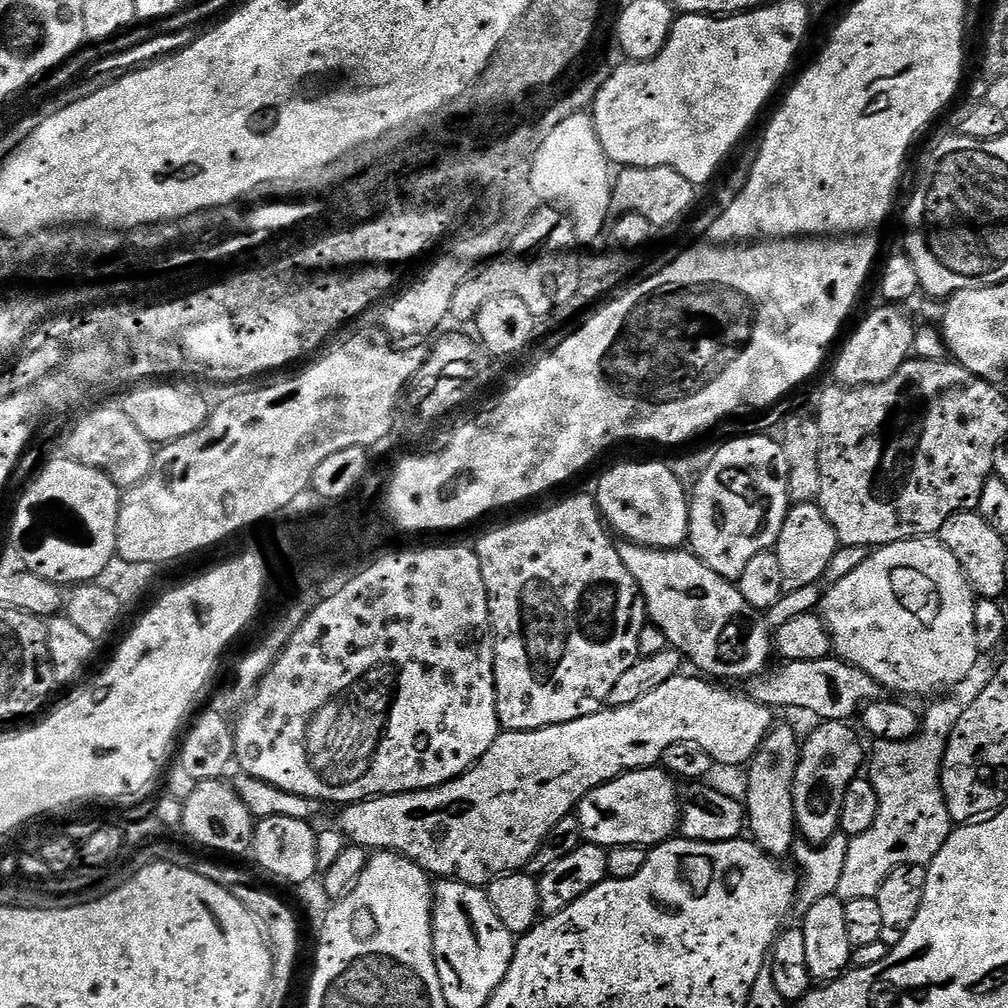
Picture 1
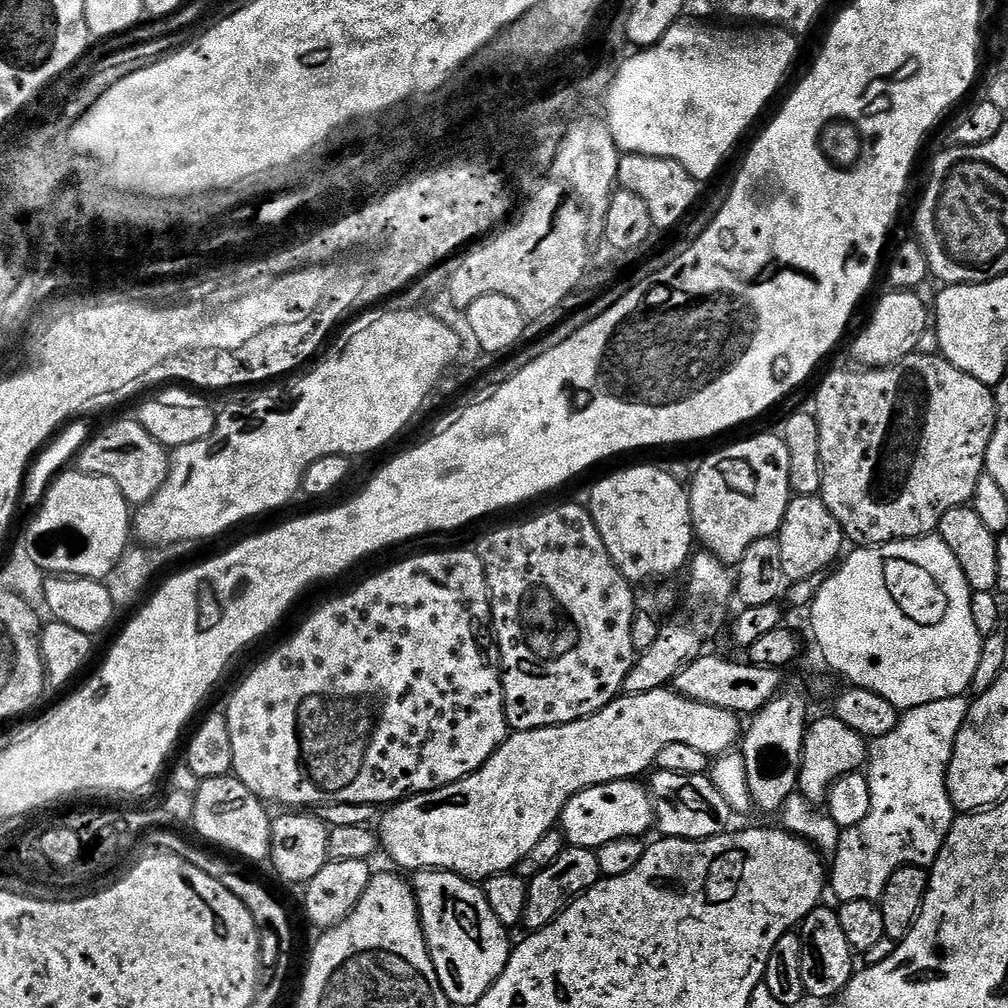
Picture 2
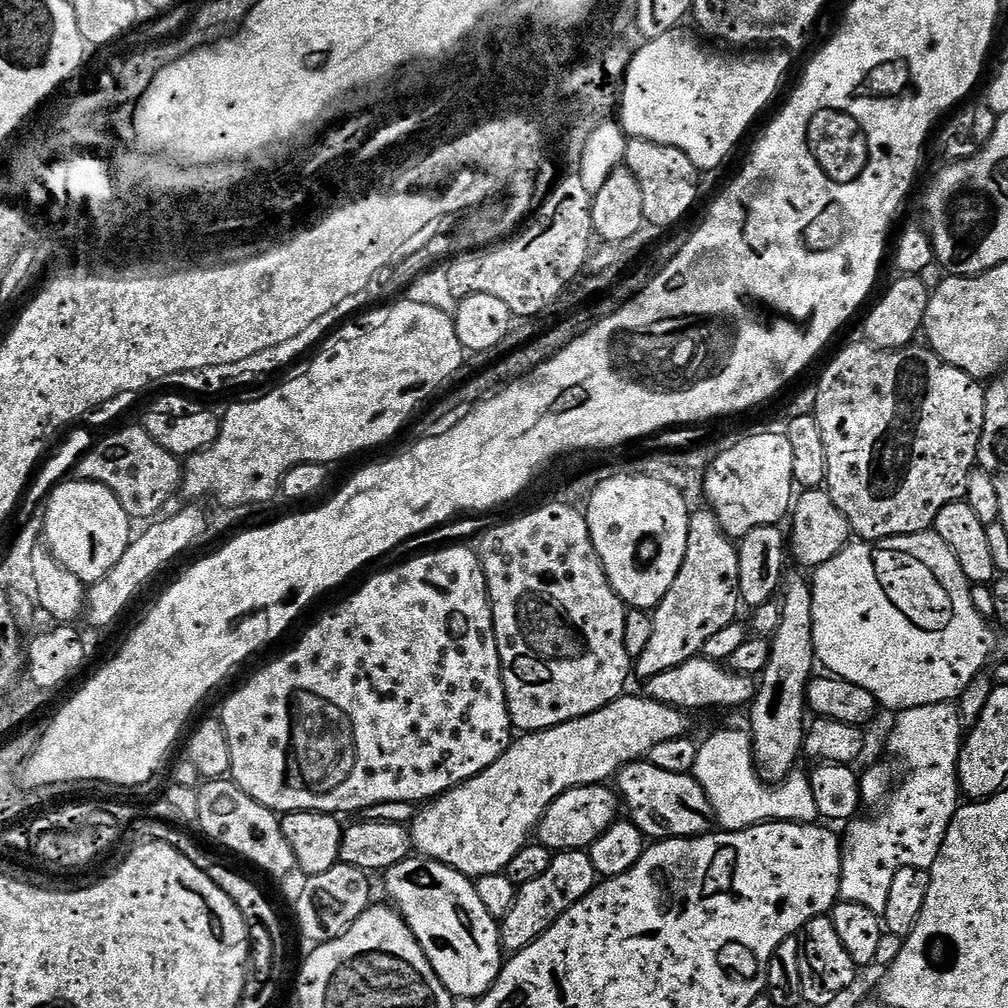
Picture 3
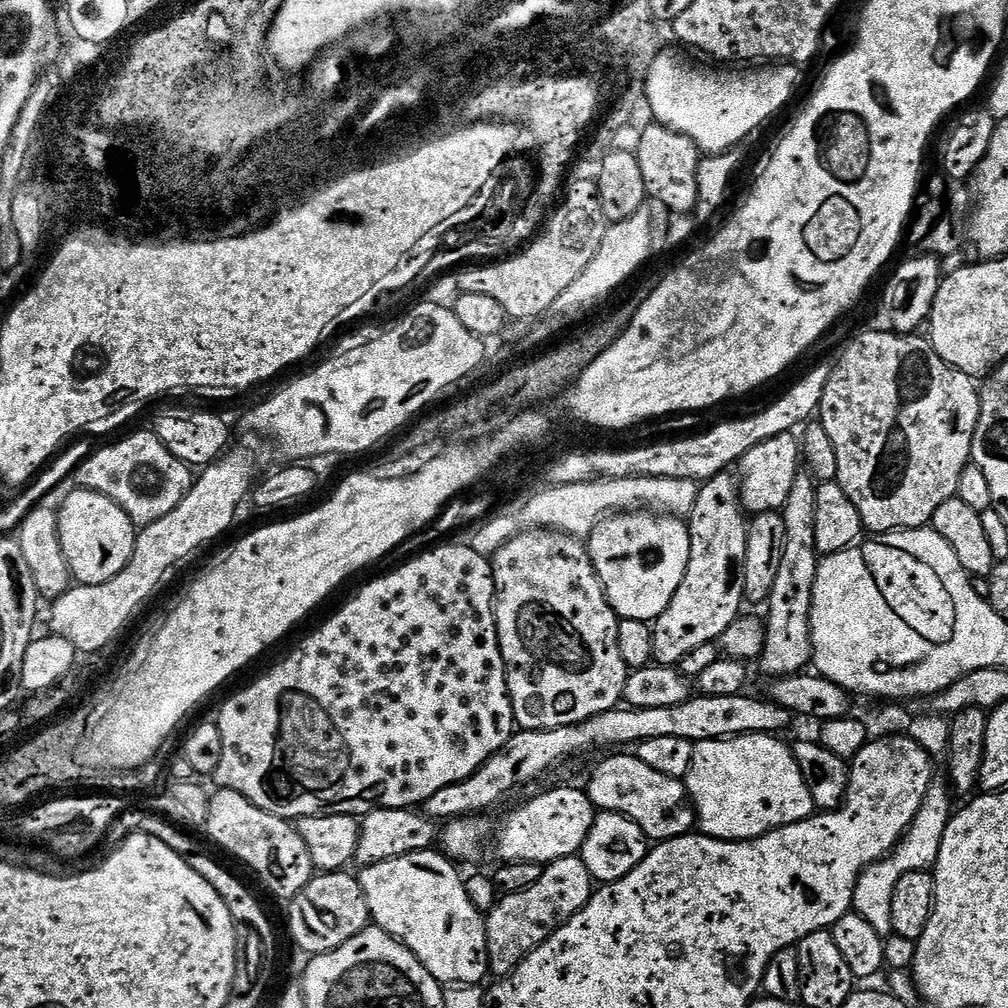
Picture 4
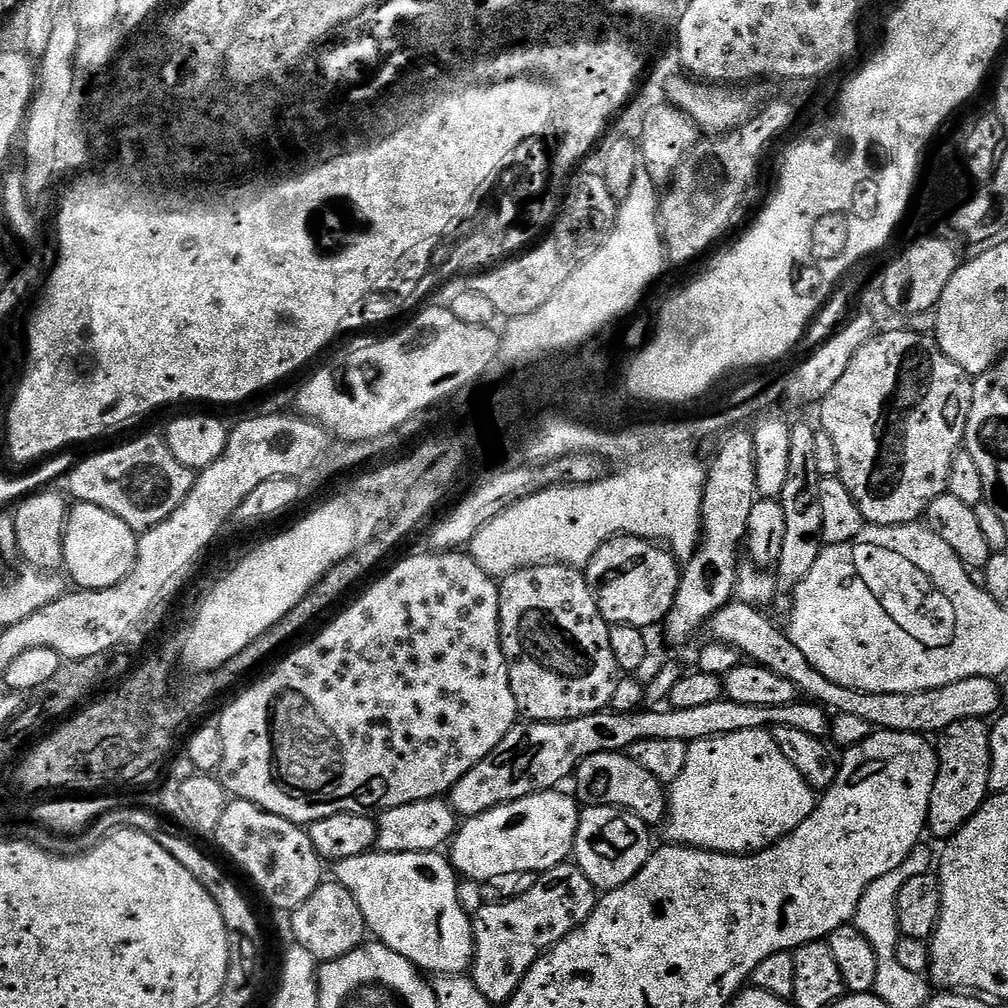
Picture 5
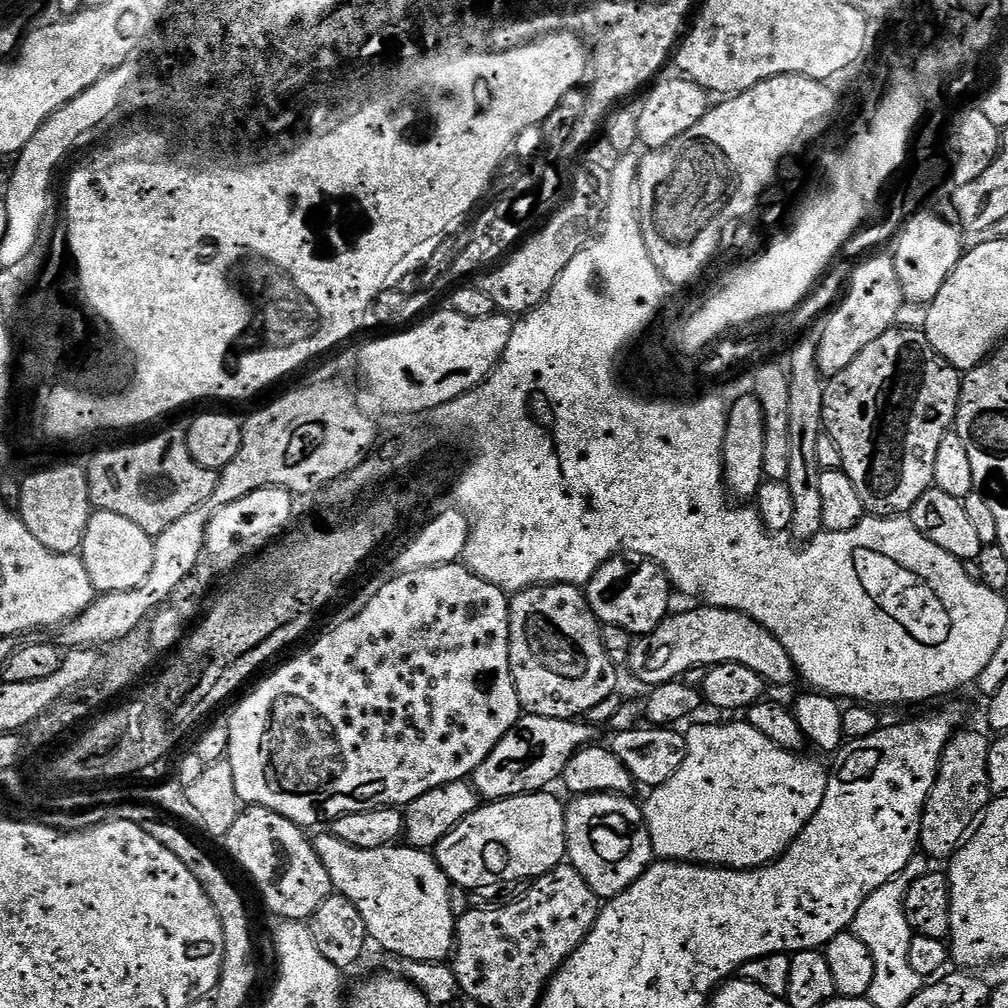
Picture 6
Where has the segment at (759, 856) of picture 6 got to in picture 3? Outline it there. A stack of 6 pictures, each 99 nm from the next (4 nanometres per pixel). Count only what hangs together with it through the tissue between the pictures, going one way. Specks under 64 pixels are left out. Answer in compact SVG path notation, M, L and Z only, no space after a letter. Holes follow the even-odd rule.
M728 728L725 732L716 732L705 744L701 743L696 750L696 761L691 775L706 790L706 798L710 798L710 806L716 815L716 824L723 831L737 832L753 828L755 824L767 824L773 820L792 820L796 824L810 824L818 817L818 806L814 806L814 790L810 790L810 782L805 773L793 771L781 784L765 784L756 773L752 757L752 738L747 731L739 732L736 728Z

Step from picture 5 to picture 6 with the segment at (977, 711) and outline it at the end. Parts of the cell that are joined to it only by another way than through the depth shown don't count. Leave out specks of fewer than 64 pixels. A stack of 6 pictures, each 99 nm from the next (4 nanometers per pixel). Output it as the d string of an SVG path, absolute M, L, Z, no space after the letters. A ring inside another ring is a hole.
M708 605L696 606L689 612L680 612L669 615L660 623L655 632L648 633L647 637L641 639L631 651L630 669L647 686L658 684L668 684L671 680L678 680L694 667L709 668L716 664L738 664L746 666L747 669L762 677L765 683L776 686L788 686L793 681L796 682L798 673L793 664L793 660L786 653L786 648L782 646L780 640L760 623L754 622L748 615L740 611L728 611L725 608L710 607Z

